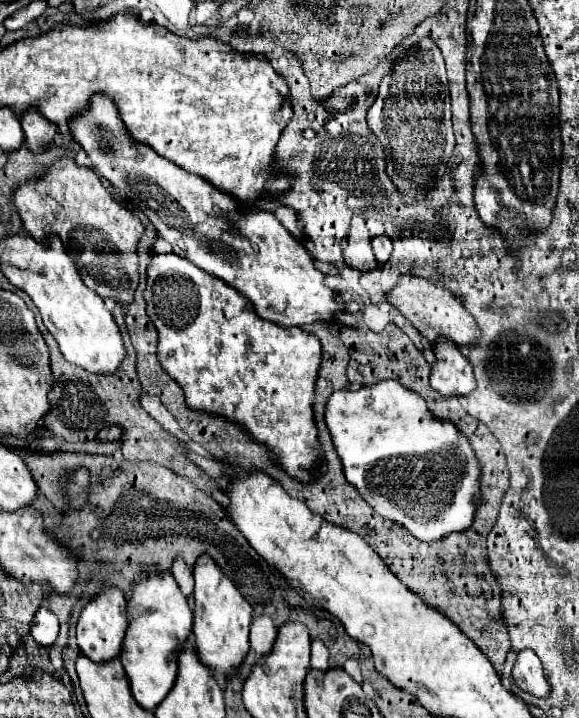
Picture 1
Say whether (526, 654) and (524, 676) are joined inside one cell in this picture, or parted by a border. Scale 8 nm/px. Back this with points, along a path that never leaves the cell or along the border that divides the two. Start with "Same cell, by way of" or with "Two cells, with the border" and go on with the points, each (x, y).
Same cell, by way of (524, 665)

